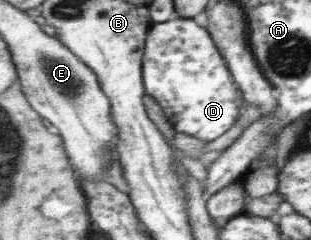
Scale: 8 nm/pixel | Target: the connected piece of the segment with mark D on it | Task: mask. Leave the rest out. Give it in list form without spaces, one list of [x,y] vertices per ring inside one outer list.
[[[175,18],[153,24],[143,48],[143,84],[176,133],[187,133],[210,142],[226,132],[245,105],[234,81],[210,36],[196,22]]]

